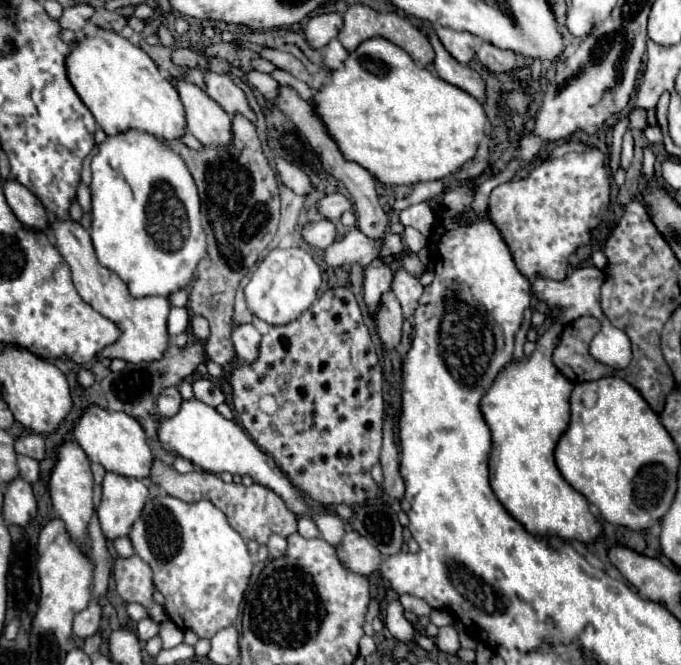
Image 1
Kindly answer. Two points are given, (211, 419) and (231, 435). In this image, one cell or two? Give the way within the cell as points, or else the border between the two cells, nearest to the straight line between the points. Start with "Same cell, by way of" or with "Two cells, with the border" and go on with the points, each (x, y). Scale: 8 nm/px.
Same cell, by way of (223, 427)

